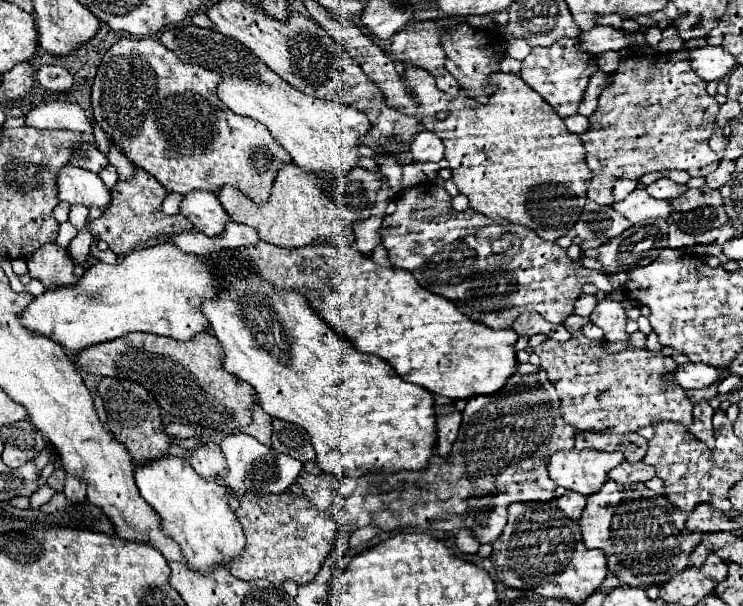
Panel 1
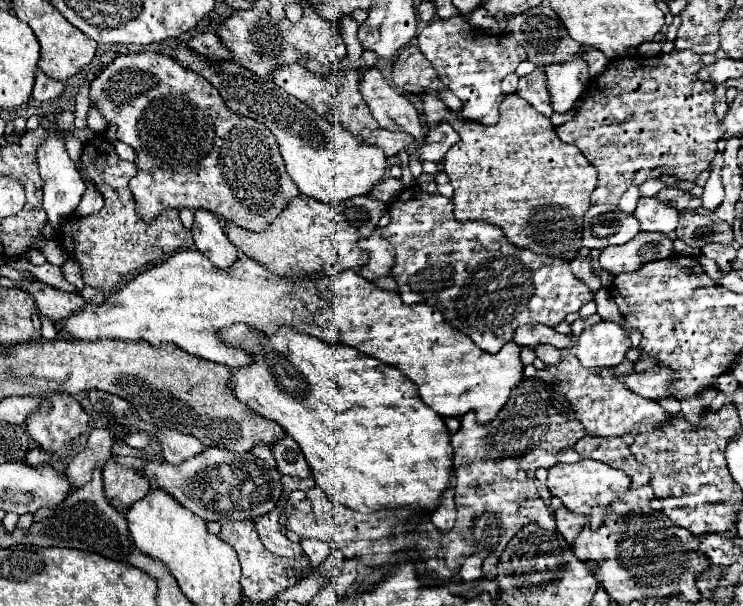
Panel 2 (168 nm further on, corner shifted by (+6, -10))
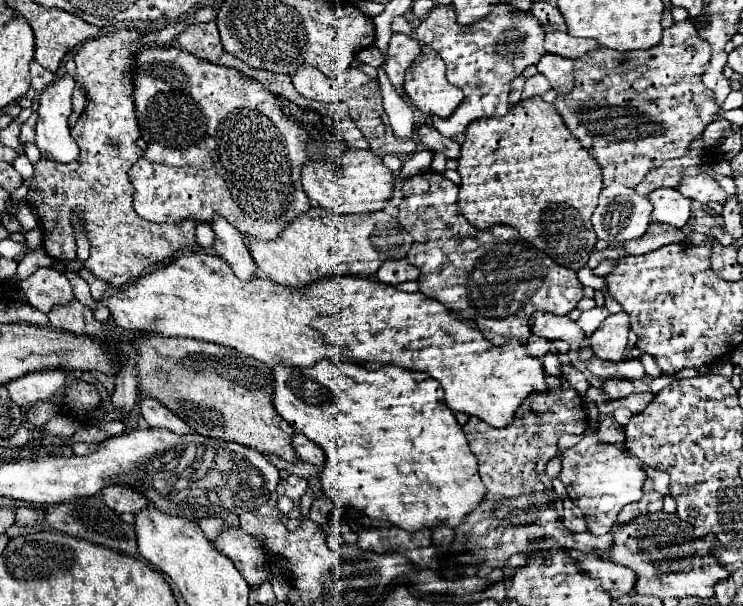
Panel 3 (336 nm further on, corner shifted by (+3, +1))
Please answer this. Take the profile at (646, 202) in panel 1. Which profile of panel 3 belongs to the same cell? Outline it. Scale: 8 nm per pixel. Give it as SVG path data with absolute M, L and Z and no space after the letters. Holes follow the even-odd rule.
M655 189L647 197L653 205L653 213L651 213L653 221L669 223L679 229L687 223L691 199L683 197L677 189Z

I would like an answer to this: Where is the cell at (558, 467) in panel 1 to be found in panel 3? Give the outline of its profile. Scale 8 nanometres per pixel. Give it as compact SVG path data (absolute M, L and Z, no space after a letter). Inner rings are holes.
M592 434L585 435L576 446L563 453L561 471L557 477L563 481L569 499L573 499L573 503L577 503L583 511L589 533L605 535L615 525L623 505L641 499L645 471L637 457L625 455L621 449L606 445L597 435Z

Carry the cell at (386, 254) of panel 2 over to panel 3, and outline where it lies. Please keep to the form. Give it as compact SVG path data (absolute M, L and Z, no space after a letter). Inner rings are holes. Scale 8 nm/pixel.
M407 257L401 259L387 259L379 271L375 273L375 277L381 283L389 283L389 285L397 285L401 281L415 281L419 277L419 269L409 265Z

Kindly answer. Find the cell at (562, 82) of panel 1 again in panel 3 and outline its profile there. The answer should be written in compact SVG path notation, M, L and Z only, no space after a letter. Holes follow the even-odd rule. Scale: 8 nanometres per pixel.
M533 75L525 81L525 87L523 87L523 99L529 99L529 97L535 97L535 95L543 95L551 89L549 81L545 81L543 75Z

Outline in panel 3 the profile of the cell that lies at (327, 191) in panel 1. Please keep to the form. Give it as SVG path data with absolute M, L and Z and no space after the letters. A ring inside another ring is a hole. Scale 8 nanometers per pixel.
M313 203L307 213L301 213L295 221L285 225L277 239L259 241L251 235L245 237L245 245L255 259L259 273L289 287L301 287L321 277L345 273L371 277L383 261L407 255L413 243L411 235L401 235L397 219L385 211L337 215L317 203ZM391 245L397 245L397 249L387 249Z

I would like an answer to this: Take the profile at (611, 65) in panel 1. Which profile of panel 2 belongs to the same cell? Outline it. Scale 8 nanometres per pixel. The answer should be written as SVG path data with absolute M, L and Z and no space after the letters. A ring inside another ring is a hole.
M546 2L540 4L540 6L536 6L536 8L530 8L530 10L518 14L518 16L512 16L510 22L508 22L508 26L506 26L506 32L510 36L514 36L526 48L528 60L534 62L536 66L538 64L546 66L546 64L554 64L554 62L568 62L568 60L572 60L578 54L580 58L586 60L590 76L596 78L600 72L604 72L610 63L608 58L600 50L596 48L590 48L588 50L582 44L570 40L566 28L562 26L562 22L558 20L558 16L552 12L552 8Z

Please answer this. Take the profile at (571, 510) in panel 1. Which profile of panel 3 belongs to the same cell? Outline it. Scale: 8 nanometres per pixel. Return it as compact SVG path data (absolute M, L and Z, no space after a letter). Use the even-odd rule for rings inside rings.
M571 499L563 501L563 525L573 533L587 531L587 521L585 521L581 509Z

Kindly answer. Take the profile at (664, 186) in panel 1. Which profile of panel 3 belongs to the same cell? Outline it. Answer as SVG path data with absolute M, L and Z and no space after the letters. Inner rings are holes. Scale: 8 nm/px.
M697 175L697 177L685 177L677 191L693 201L699 201L699 203L711 203L711 201L717 201L717 203L723 203L727 201L727 195L725 191L719 187L719 183L713 179L713 175Z

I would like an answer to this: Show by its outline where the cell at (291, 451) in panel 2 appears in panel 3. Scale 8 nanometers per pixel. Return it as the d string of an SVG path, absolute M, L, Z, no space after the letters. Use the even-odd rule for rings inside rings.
M297 433L293 437L293 449L295 449L295 453L297 453L297 457L301 461L307 461L307 463L311 463L315 467L321 467L325 463L323 451L315 443L311 443L309 439L305 439L305 435L301 435L301 433Z

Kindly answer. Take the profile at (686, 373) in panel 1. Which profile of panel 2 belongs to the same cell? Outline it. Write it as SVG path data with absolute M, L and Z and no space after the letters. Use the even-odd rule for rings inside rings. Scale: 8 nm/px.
M652 368L644 372L632 372L630 376L622 376L622 382L632 392L638 392L640 396L646 396L650 400L668 396L668 388L672 386L676 372L670 372L668 368Z

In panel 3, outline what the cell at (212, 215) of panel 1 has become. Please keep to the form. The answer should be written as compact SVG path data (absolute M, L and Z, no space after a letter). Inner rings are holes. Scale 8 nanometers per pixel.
M215 215L211 221L211 229L215 233L215 243L213 249L219 257L223 257L235 271L235 275L239 279L251 279L257 275L257 267L255 261L251 257L251 253L245 247L243 235L231 227L227 223L227 219L223 219L221 215Z

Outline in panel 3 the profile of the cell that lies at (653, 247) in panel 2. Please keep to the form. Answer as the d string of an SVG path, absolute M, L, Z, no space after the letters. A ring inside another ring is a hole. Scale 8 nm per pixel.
M651 223L643 237L623 241L621 247L625 249L627 255L645 255L667 243L683 243L683 241L685 241L685 233L681 229L673 229L673 225Z

